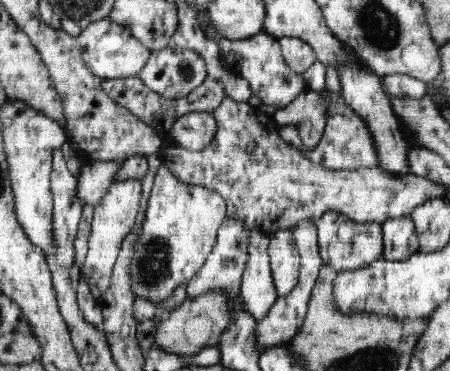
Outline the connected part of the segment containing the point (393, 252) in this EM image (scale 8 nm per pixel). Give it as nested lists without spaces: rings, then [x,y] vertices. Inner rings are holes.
[[[411,215],[390,219],[381,225],[384,259],[400,262],[419,251],[418,231]]]

